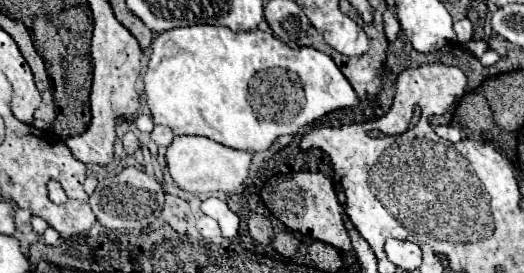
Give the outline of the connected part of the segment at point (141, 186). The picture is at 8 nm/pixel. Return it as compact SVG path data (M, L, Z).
M128 166L118 174L108 174L98 182L94 194L90 196L90 206L98 218L98 222L112 230L140 230L150 226L164 208L164 190L160 182L148 176L144 170L136 166Z

